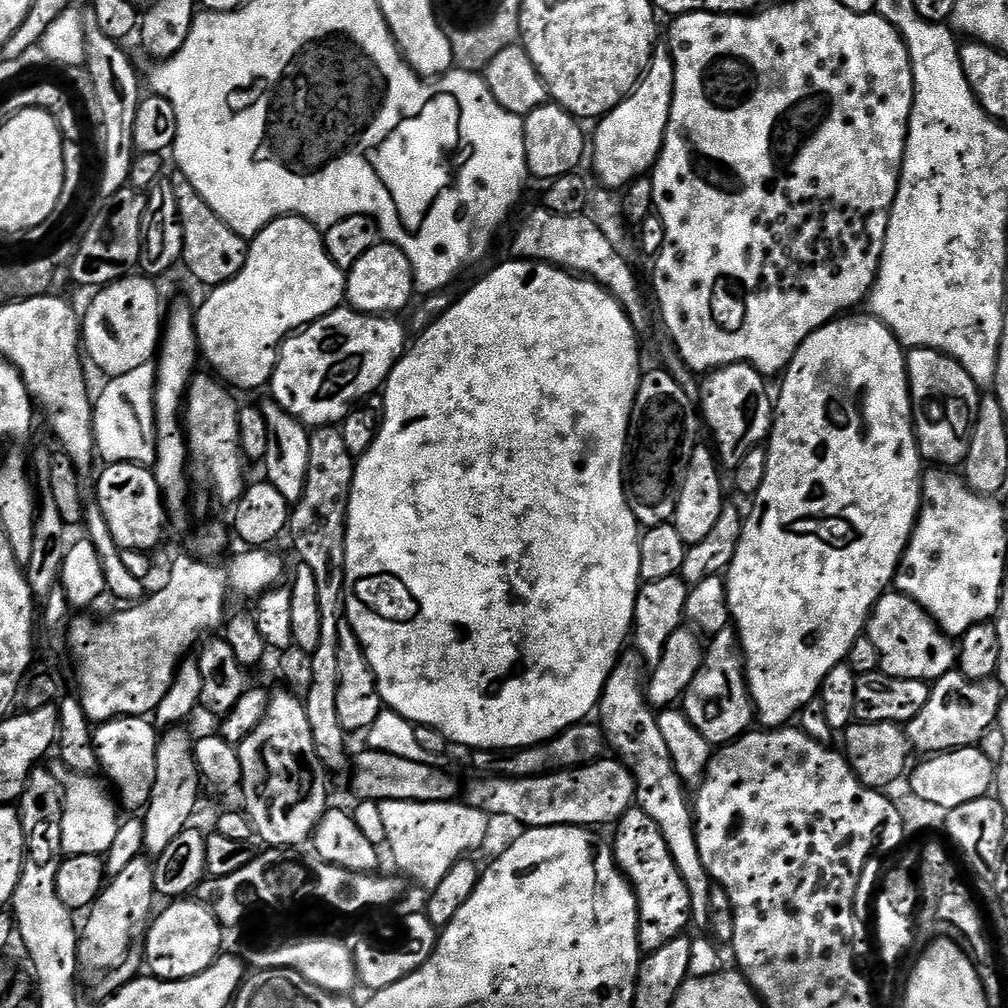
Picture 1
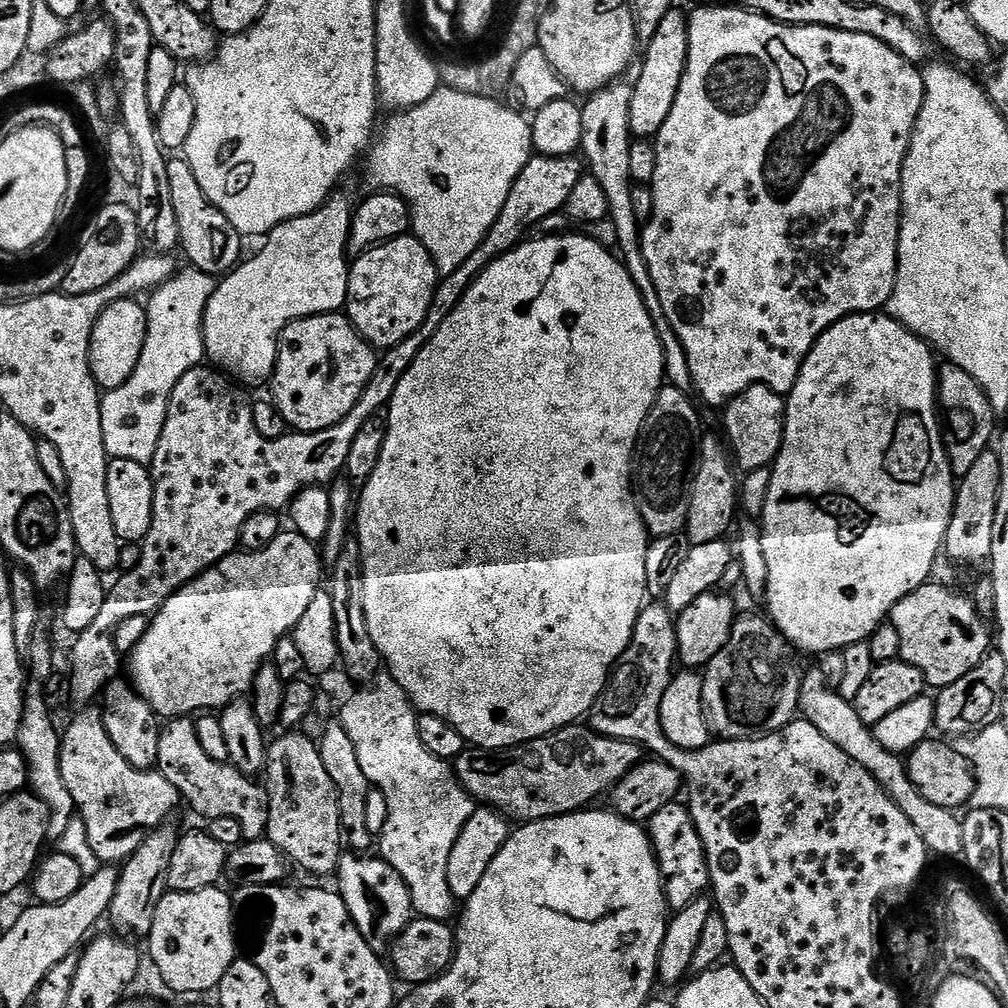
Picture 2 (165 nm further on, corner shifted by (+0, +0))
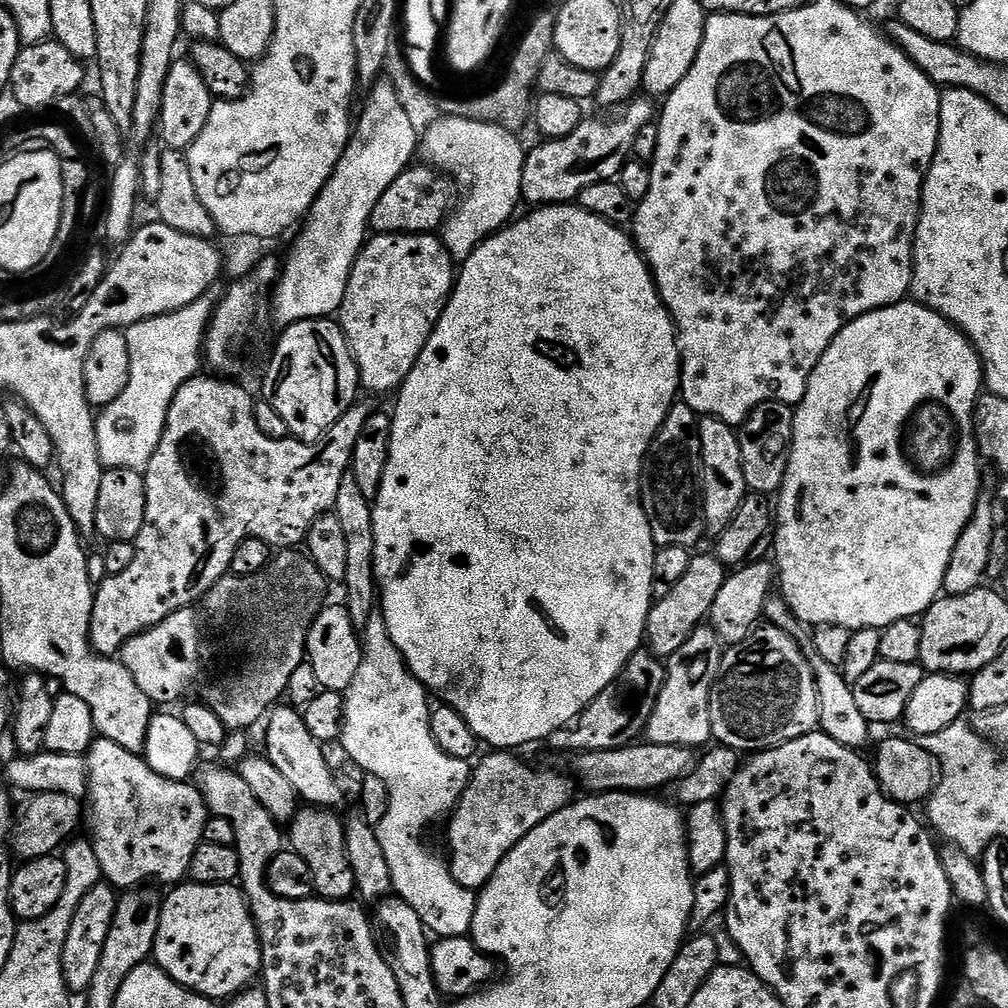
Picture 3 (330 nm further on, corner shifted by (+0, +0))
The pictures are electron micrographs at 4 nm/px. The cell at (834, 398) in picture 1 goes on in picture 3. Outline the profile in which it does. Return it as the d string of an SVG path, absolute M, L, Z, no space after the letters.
M905 298L898 304L879 308L851 320L837 334L834 342L826 346L826 354L818 358L818 366L814 366L814 374L810 374L810 382L802 402L794 408L796 417L790 462L786 466L786 478L778 493L780 504L778 500L774 508L774 567L778 573L778 588L798 619L809 626L832 625L849 630L883 630L899 620L923 617L928 607L938 599L946 578L946 566L950 566L950 554L954 554L954 546L962 530L966 530L982 495L982 457L976 445L974 414L984 387L984 366L967 336L945 316L930 310L927 304L917 304L912 298Z

